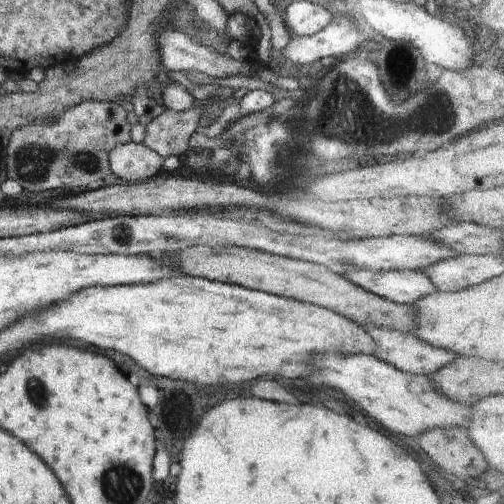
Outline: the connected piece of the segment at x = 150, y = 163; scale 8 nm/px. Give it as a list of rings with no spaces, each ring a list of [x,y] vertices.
[[[143,143],[116,146],[108,154],[111,172],[130,183],[148,180],[162,172],[163,158]]]

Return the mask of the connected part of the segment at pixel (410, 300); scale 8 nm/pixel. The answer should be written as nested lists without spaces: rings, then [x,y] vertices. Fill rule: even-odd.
[[[358,269],[340,274],[362,290],[402,304],[416,304],[420,298],[437,291],[424,271]]]

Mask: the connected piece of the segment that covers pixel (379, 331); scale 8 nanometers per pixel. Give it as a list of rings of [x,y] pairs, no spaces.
[[[374,324],[364,328],[376,344],[374,356],[402,372],[432,376],[458,358],[458,354],[426,344],[424,340],[408,333],[380,328]]]

